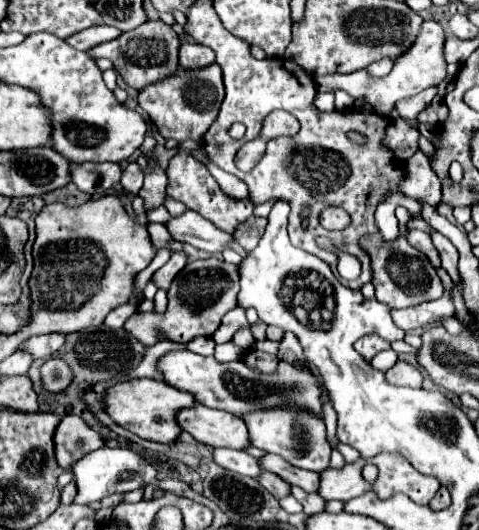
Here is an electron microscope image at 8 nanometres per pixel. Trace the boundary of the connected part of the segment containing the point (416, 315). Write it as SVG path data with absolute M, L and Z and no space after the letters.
M437 268L439 278L445 278L445 294L435 300L435 302L427 302L427 304L417 304L415 308L403 308L403 310L391 310L391 318L395 322L397 328L401 330L415 330L415 328L427 328L435 322L439 322L443 316L453 316L453 304L451 304L451 296L449 296L449 288L451 288L451 278L447 276L445 268Z

